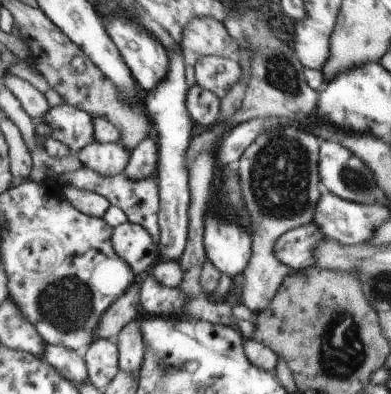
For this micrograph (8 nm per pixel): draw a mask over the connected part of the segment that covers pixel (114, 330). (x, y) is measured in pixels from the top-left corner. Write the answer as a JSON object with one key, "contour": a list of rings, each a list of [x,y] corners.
{"contour":[[[140,279],[133,281],[128,291],[118,298],[99,318],[95,338],[109,338],[117,343],[119,332],[133,320],[139,317]]]}

